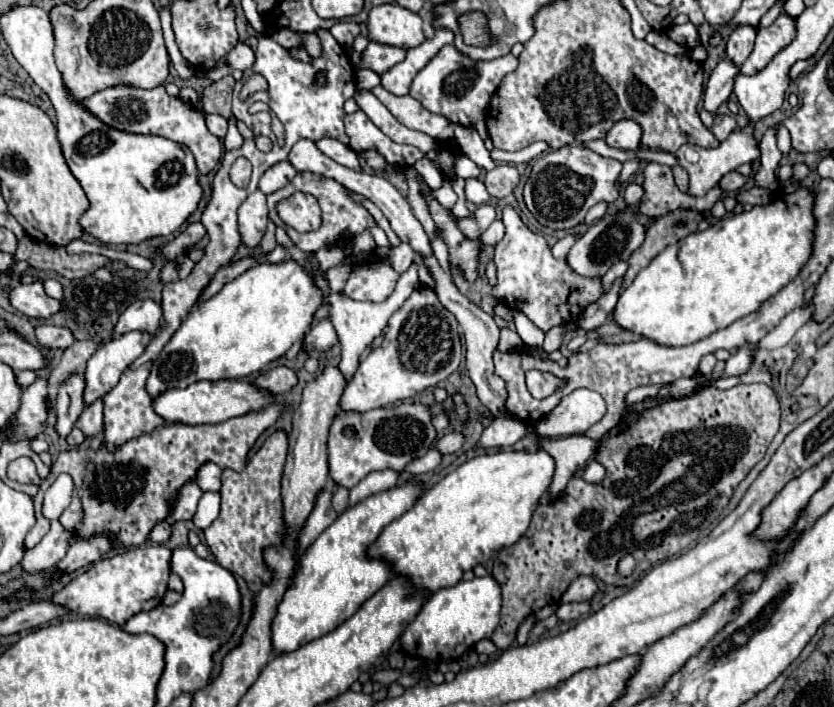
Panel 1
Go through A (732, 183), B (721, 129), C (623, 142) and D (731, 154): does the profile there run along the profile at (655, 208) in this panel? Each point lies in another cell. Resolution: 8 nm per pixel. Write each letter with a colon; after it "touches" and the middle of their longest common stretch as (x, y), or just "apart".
A: touches (722, 189)
B: apart
C: apart
D: touches (702, 195)

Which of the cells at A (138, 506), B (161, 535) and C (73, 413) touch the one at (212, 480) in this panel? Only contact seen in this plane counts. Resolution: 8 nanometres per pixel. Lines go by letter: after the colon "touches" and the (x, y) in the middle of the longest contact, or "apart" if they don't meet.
A: touches (204, 464)
B: apart
C: apart

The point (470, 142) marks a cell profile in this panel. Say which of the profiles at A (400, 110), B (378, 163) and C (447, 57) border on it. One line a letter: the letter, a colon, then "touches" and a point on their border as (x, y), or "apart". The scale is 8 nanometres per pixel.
A: touches (454, 133)
B: apart
C: touches (465, 125)

